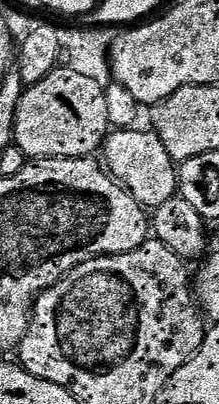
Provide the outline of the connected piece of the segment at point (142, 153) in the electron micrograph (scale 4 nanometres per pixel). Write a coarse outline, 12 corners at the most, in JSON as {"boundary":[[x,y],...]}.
{"boundary":[[116,130],[110,174],[144,208],[178,194],[176,164],[154,132]]}

